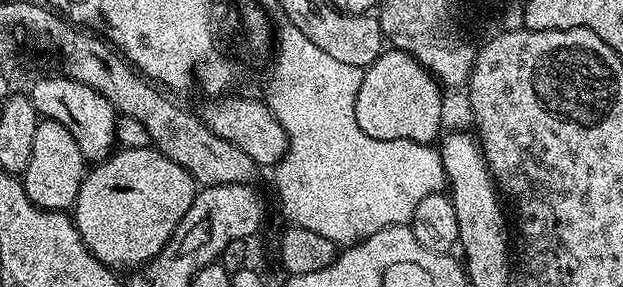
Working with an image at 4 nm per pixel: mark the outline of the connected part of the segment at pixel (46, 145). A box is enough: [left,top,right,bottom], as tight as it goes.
[22,120,86,210]

